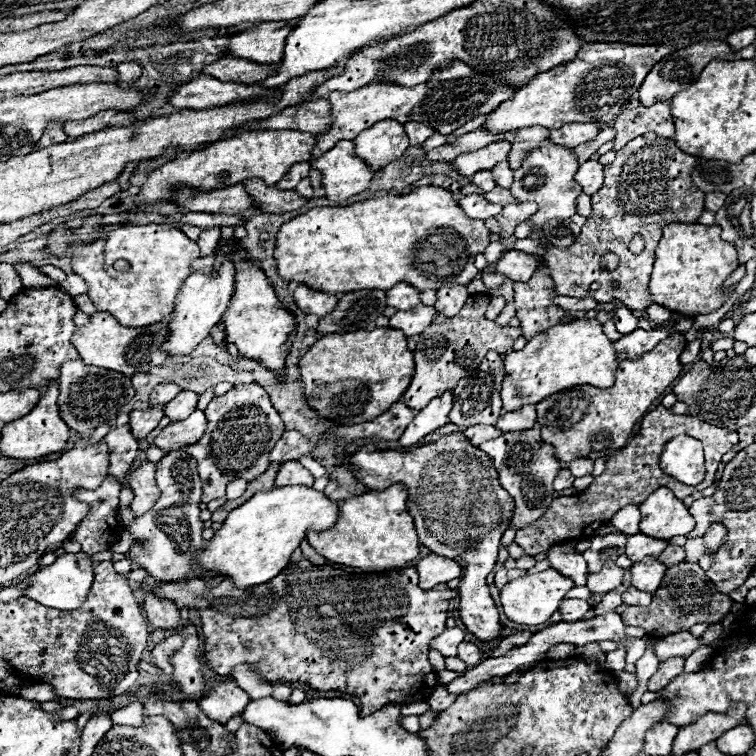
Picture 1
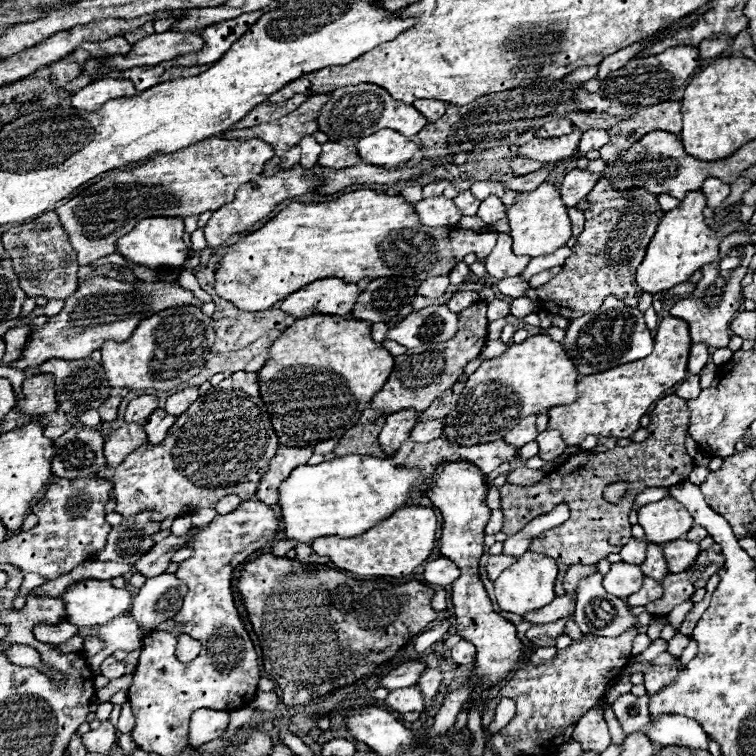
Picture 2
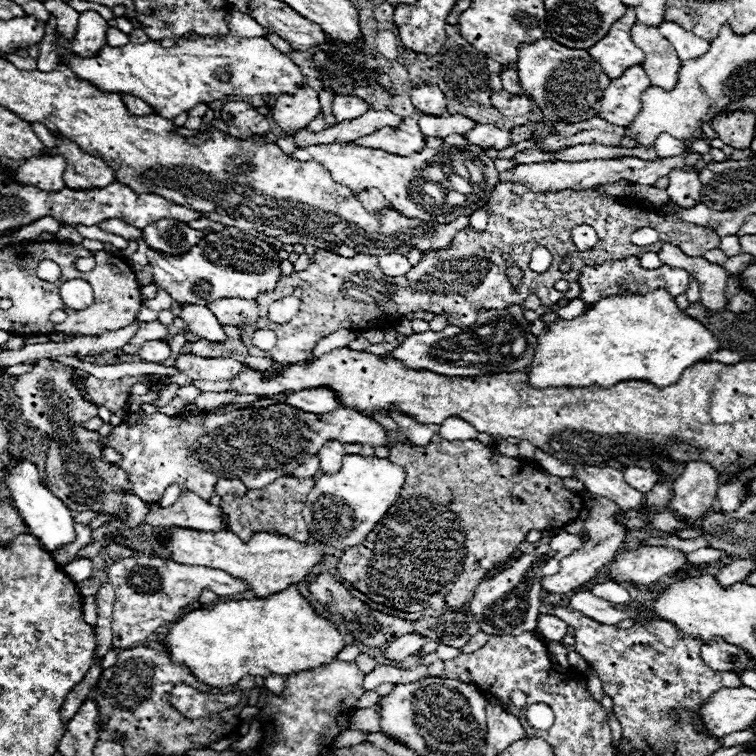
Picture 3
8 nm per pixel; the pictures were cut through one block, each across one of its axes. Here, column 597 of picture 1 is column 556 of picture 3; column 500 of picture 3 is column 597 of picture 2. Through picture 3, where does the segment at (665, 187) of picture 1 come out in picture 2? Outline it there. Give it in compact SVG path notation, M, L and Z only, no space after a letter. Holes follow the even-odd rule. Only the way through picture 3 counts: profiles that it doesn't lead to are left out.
M602 176L596 182L586 200L586 226L578 236L578 244L572 248L572 254L566 258L562 270L550 282L536 288L542 306L550 314L568 320L574 320L584 312L594 312L602 306L608 294L614 294L628 306L638 306L642 290L634 280L634 272L644 260L644 252L664 216L664 210L658 206L656 194L644 188L618 192L608 176Z

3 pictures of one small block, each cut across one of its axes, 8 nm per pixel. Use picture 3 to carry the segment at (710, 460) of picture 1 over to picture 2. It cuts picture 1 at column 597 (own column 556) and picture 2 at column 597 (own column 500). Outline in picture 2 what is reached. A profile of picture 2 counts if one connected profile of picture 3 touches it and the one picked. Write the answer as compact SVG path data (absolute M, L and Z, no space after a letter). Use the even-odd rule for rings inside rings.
M670 394L656 402L654 410L650 412L650 426L648 426L648 438L644 442L632 442L630 446L615 446L608 452L592 454L590 450L578 452L570 456L562 466L546 474L538 484L532 486L514 486L504 484L500 490L502 498L502 512L504 512L504 526L502 532L508 536L514 536L524 528L524 524L532 522L542 512L550 512L556 504L566 504L570 508L570 518L540 534L532 546L530 552L546 554L558 562L558 578L556 578L556 596L562 596L562 580L564 572L578 562L592 562L606 558L608 554L616 554L620 546L608 544L610 532L620 532L622 544L630 540L630 522L628 514L632 508L632 502L636 494L644 492L646 488L670 488L688 478L688 474L694 468L694 458L686 452L686 436L688 436L688 424L690 424L690 412L686 406L686 400ZM624 478L630 484L628 496L624 496L618 504L608 504L602 498L602 492L608 484L614 480Z

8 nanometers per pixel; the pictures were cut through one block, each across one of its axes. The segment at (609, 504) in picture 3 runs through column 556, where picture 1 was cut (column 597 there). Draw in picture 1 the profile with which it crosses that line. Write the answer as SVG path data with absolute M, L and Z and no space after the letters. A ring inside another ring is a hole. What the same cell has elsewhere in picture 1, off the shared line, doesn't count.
M604 562L602 570L598 574L588 576L588 588L592 594L606 594L622 584L624 578L624 568L616 566L614 562Z

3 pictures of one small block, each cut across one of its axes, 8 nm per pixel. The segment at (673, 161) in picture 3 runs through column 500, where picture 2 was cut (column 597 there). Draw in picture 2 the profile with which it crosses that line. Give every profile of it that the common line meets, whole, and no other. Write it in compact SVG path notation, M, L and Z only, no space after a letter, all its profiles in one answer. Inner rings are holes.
M574 168L572 172L568 172L564 176L562 186L560 186L560 194L562 194L564 204L568 208L576 206L578 200L582 200L582 198L588 196L588 192L596 184L596 180L600 180L600 174L594 174L594 172L588 172L588 170Z

